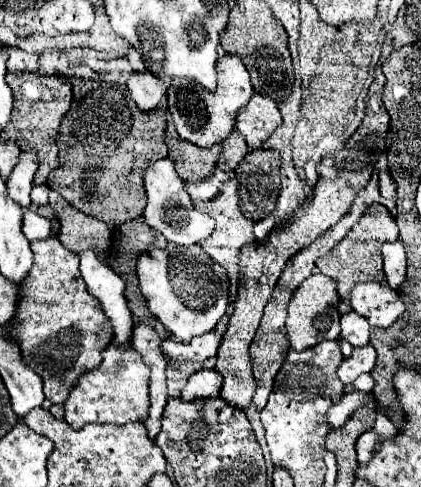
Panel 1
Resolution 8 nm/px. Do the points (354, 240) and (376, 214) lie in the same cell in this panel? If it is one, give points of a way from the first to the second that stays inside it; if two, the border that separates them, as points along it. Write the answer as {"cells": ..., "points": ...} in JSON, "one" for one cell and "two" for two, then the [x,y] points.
{"cells":"one","points":[[365,235]]}

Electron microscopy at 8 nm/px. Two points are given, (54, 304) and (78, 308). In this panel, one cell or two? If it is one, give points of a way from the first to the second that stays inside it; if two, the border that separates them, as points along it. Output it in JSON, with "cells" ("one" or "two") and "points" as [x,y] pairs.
{"cells":"one","points":[[67,314]]}

